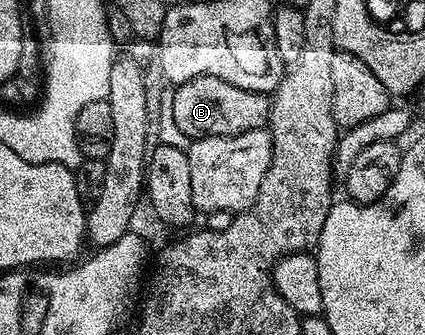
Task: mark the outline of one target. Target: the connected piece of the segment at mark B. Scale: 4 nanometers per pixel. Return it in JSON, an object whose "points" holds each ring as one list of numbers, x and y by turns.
{"points":[[198,76,184,82,172,90,172,95,172,124,176,130,184,132,189,140,214,136,225,138,242,132,265,129,272,111,269,95,226,84,226,80,218,80,214,76]]}

